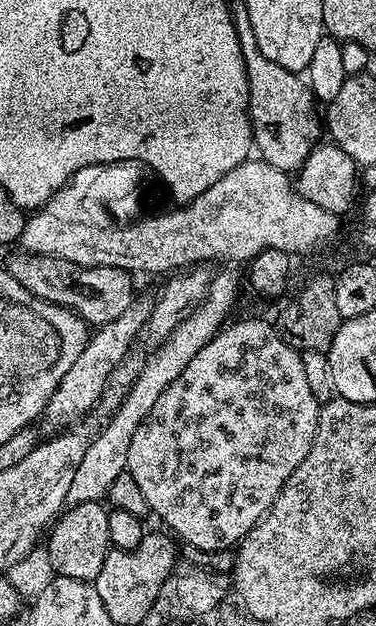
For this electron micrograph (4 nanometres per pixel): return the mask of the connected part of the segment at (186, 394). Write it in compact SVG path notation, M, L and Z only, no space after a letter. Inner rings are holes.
M242 318L239 322L233 322L223 325L218 335L208 344L204 344L204 348L200 348L196 356L192 356L188 368L184 368L184 372L180 372L180 376L176 376L176 380L172 380L172 384L168 384L164 392L160 392L160 400L152 404L152 412L148 412L140 428L136 428L136 436L132 436L132 444L128 448L126 473L132 476L132 480L136 480L144 500L148 500L150 514L158 517L164 525L171 526L166 528L173 531L179 539L182 537L187 542L186 546L195 550L230 550L237 547L242 537L270 511L271 504L284 488L288 476L292 476L292 472L300 468L300 460L308 456L318 427L320 398L314 395L314 390L310 387L310 374L306 371L305 360L302 359L305 357L296 348L284 344L282 335L278 333L278 327L273 321Z

